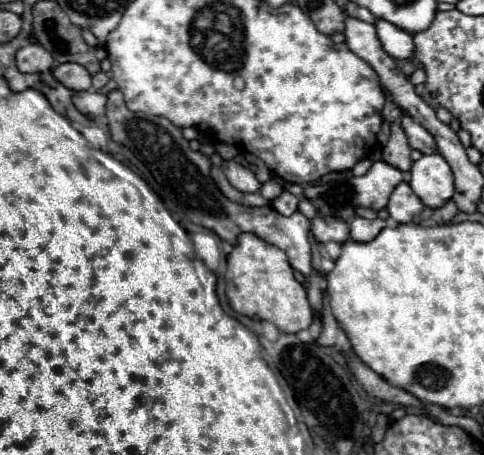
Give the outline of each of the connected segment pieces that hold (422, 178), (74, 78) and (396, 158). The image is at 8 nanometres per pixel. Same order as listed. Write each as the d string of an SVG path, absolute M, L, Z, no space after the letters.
M441 154L421 156L411 168L411 188L429 208L443 206L455 192L453 172Z
M71 62L53 68L53 76L69 90L89 90L91 88L91 76L87 74L87 70L83 70L83 66L75 66Z
M399 122L391 124L391 136L389 142L383 148L383 160L401 172L407 172L411 168L411 146L407 142L407 136L403 134L403 128Z

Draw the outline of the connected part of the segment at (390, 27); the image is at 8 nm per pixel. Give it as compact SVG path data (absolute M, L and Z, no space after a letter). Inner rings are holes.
M381 18L375 20L375 28L377 28L377 36L389 56L393 56L397 60L411 60L413 58L415 44L413 44L411 32L405 32L405 30L397 28L395 24L381 20Z

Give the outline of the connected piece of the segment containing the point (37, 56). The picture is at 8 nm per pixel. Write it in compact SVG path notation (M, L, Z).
M31 42L17 52L17 68L19 72L51 72L53 58L43 46Z

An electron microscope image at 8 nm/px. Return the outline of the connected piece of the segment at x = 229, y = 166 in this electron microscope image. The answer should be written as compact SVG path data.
M225 160L225 162L221 164L221 168L223 168L227 180L229 180L237 190L241 190L241 192L259 192L259 186L261 186L261 184L259 184L259 180L255 178L255 174L253 174L249 168L237 164L235 160Z

